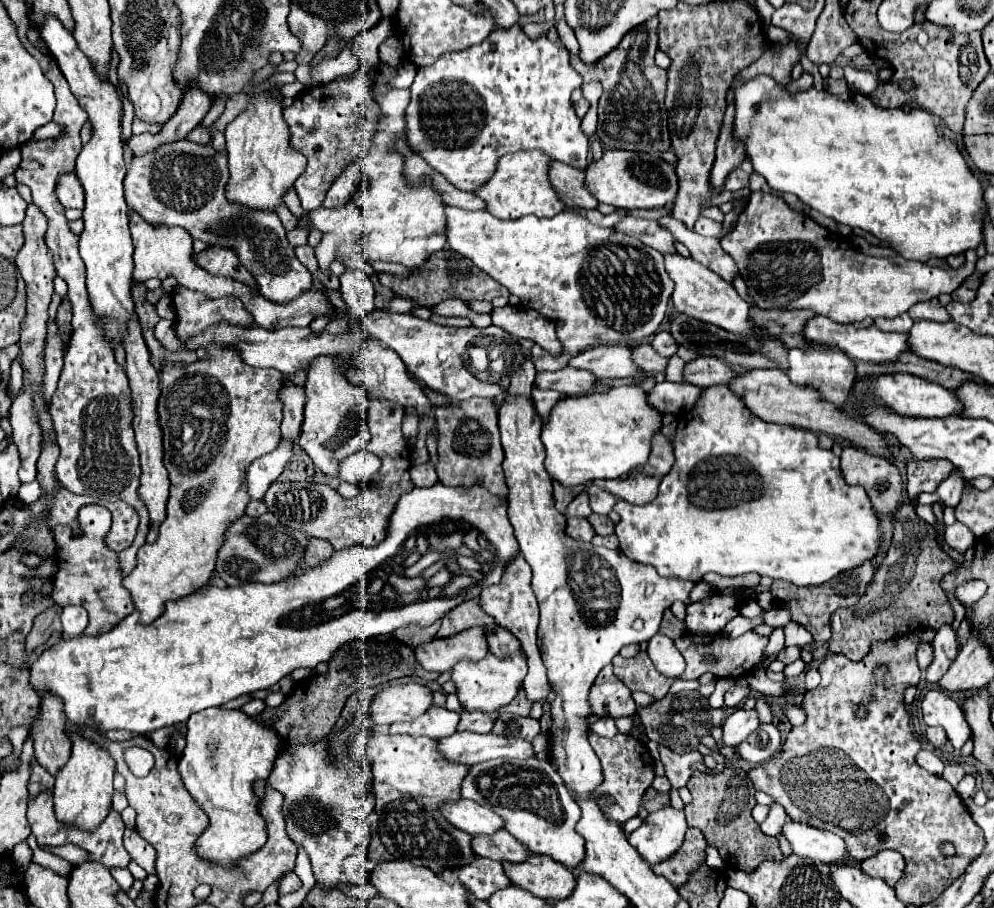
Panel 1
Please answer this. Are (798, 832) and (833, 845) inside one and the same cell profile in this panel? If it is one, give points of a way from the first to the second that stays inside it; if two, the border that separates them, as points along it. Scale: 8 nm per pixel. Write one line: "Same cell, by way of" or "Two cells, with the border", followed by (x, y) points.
Same cell, by way of (823, 840)

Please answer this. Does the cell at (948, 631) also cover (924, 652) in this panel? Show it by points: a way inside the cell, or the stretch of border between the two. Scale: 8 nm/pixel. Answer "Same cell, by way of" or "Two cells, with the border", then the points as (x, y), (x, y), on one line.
Two cells, with the border (923, 672), (932, 664), (933, 661), (933, 647), (931, 643)

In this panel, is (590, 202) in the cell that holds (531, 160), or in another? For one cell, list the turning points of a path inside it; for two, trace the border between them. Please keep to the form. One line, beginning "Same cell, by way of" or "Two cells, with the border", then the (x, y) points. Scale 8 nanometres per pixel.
Two cells, with the border (551, 160), (548, 169), (549, 182), (556, 195), (565, 203), (565, 206)

